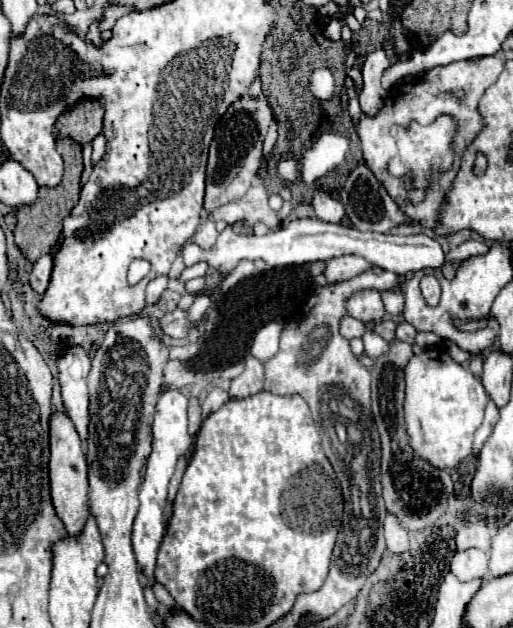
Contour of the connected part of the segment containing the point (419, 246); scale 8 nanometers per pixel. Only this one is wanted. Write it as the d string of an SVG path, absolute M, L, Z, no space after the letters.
M317 217L285 221L285 223L281 223L279 229L269 231L265 235L237 235L232 226L227 225L219 233L213 249L209 249L209 251L199 249L195 243L187 243L185 249L183 249L183 261L185 261L187 267L191 267L197 261L207 261L221 275L227 275L243 259L249 259L249 261L263 259L269 267L287 267L287 265L313 263L313 261L319 261L319 259L327 261L327 259L333 259L333 257L353 253L353 255L365 257L367 261L371 261L373 265L377 265L385 271L405 275L409 271L441 269L445 265L447 255L441 249L441 245L435 239L431 239L434 238L431 233L433 233L432 229L412 225L396 227L385 234L363 233L355 227L325 223Z

